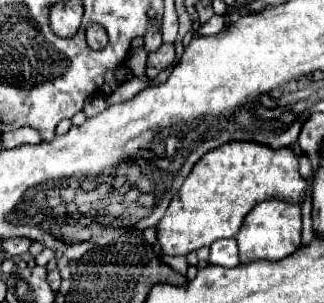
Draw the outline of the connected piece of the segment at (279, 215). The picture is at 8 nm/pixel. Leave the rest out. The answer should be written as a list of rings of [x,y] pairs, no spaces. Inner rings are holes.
[[[281,199],[261,201],[245,217],[243,227],[235,239],[239,243],[241,263],[257,261],[257,259],[279,261],[283,257],[289,257],[301,245],[301,205],[291,205],[291,203],[281,201]]]

